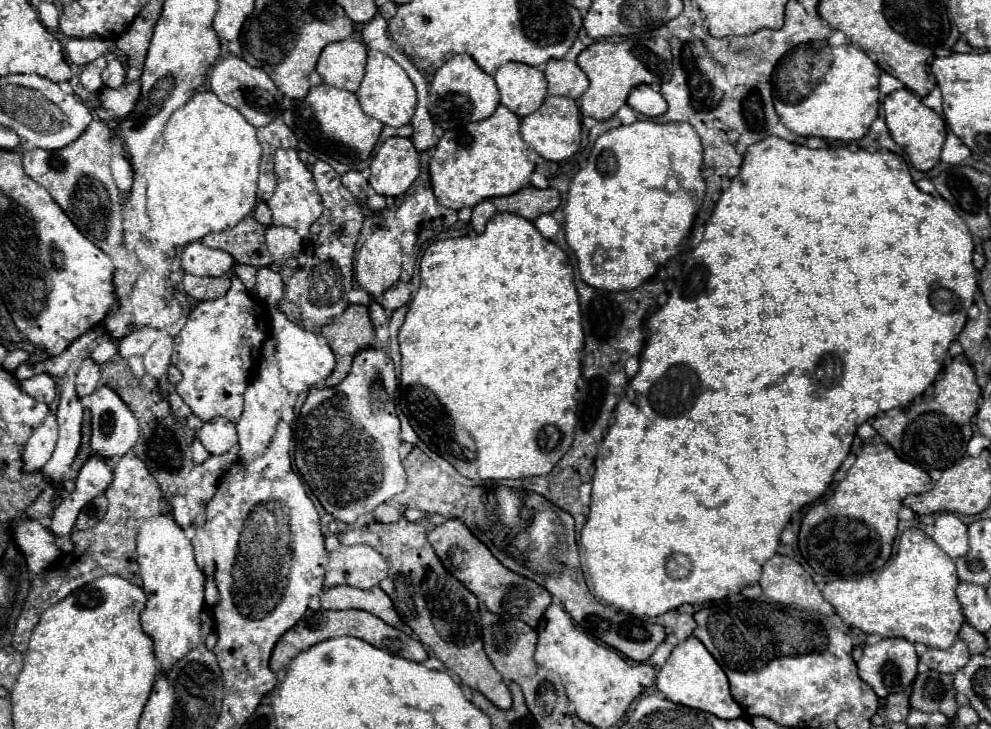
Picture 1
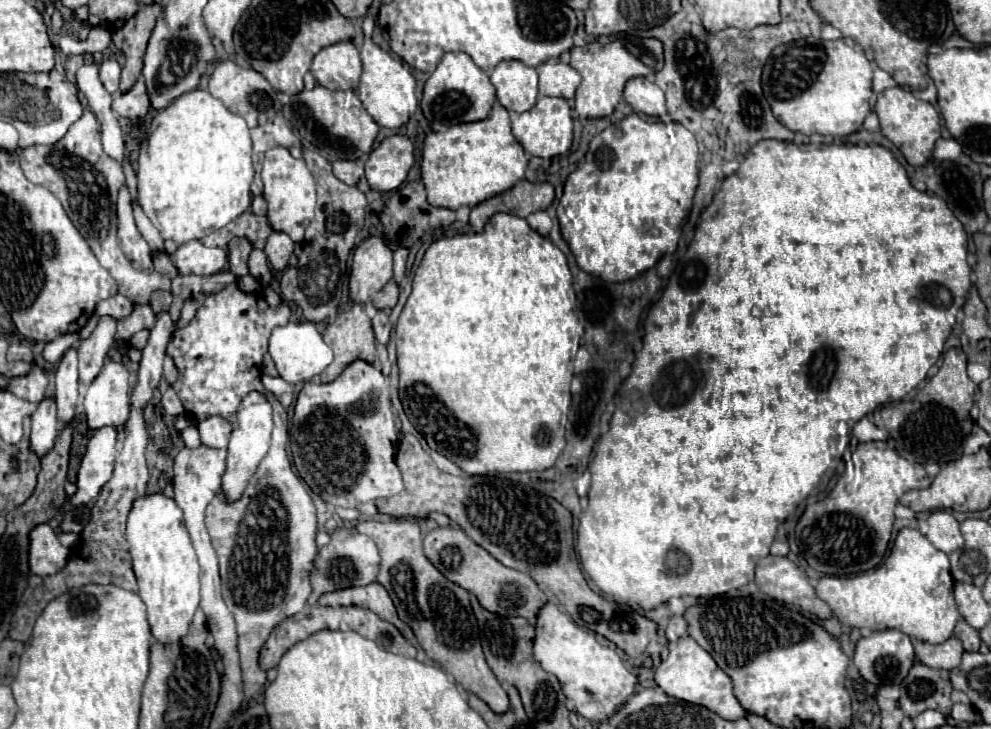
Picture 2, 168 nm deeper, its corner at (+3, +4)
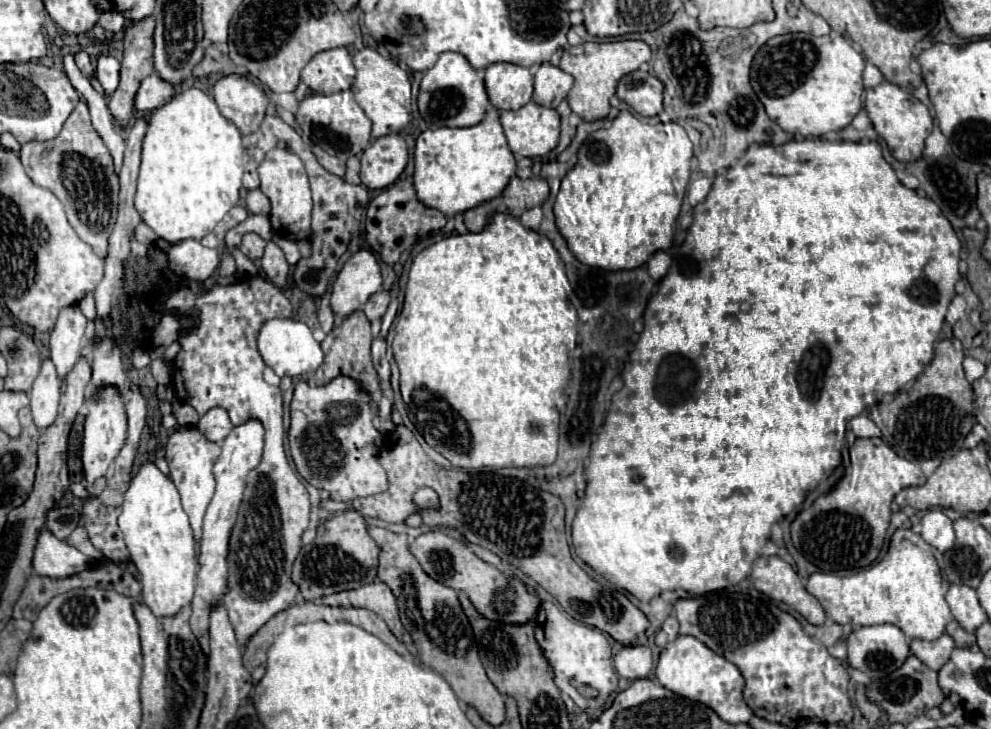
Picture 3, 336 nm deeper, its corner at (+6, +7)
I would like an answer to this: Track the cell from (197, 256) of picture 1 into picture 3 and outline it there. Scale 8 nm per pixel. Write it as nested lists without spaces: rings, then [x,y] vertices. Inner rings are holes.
[[[185,239],[169,249],[169,267],[191,281],[205,281],[219,267],[219,251],[203,247],[195,239]]]

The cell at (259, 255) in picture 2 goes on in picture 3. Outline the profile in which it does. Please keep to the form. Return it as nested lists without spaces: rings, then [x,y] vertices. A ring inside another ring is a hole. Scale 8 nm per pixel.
[[[247,233],[243,235],[243,243],[241,243],[241,253],[245,257],[249,257],[251,261],[259,261],[263,257],[263,249],[265,249],[265,241],[259,237],[259,235],[253,235],[253,233]]]

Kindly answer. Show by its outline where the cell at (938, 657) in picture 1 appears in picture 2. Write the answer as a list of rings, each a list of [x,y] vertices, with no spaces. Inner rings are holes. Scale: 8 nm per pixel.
[[[954,636],[942,644],[924,644],[914,640],[914,650],[918,650],[918,660],[922,664],[928,664],[930,668],[944,668],[944,670],[956,668],[964,654],[960,640],[956,640]]]

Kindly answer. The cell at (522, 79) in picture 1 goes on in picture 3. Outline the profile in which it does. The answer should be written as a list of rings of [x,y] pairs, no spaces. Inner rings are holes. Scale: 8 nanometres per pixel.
[[[493,63],[485,69],[485,89],[497,109],[519,109],[533,97],[533,75],[527,67]]]

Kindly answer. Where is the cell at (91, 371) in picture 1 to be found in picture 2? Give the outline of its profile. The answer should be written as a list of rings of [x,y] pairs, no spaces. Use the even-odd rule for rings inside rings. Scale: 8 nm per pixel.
[[[102,316],[94,332],[78,344],[78,358],[80,358],[80,382],[90,384],[98,372],[102,370],[104,358],[114,344],[116,334],[116,320],[110,316]]]

